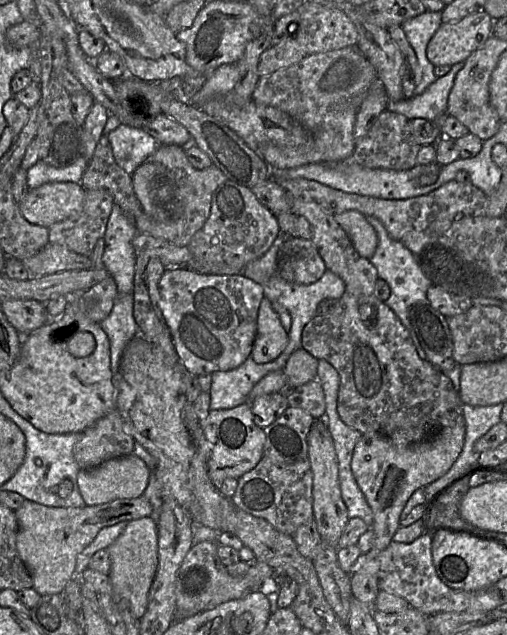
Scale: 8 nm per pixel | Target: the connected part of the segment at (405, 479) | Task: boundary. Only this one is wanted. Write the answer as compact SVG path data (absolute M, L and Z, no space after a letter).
M461 406L460 413L457 414L455 424L441 427L431 438L427 440L414 444L397 444L390 438L380 435L362 435L355 445L351 461L352 474L374 515L373 526L371 528L374 532L374 545L368 553L361 554L358 557L355 565L357 572L351 575L352 595L359 601L371 606L374 605L379 592L378 558L393 541L394 534L400 528L400 514L406 502L416 490L424 488L448 472L462 451L465 432L466 425L462 415Z

